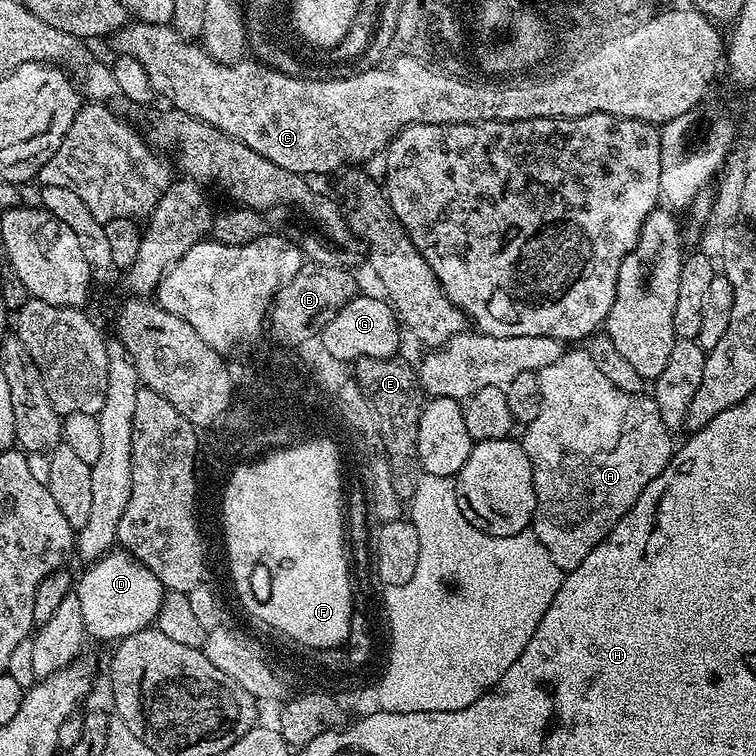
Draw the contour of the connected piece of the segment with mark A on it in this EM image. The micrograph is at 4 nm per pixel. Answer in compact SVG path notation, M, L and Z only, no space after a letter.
M586 350L565 351L558 362L550 362L538 375L542 407L538 410L538 418L526 425L522 435L534 474L536 495L530 530L538 542L546 546L546 554L550 554L554 566L567 574L582 566L582 558L610 534L630 506L638 502L638 494L666 470L674 451L673 433L666 422L662 422L662 414L658 414L658 406L651 395L620 390L594 366L594 358Z

